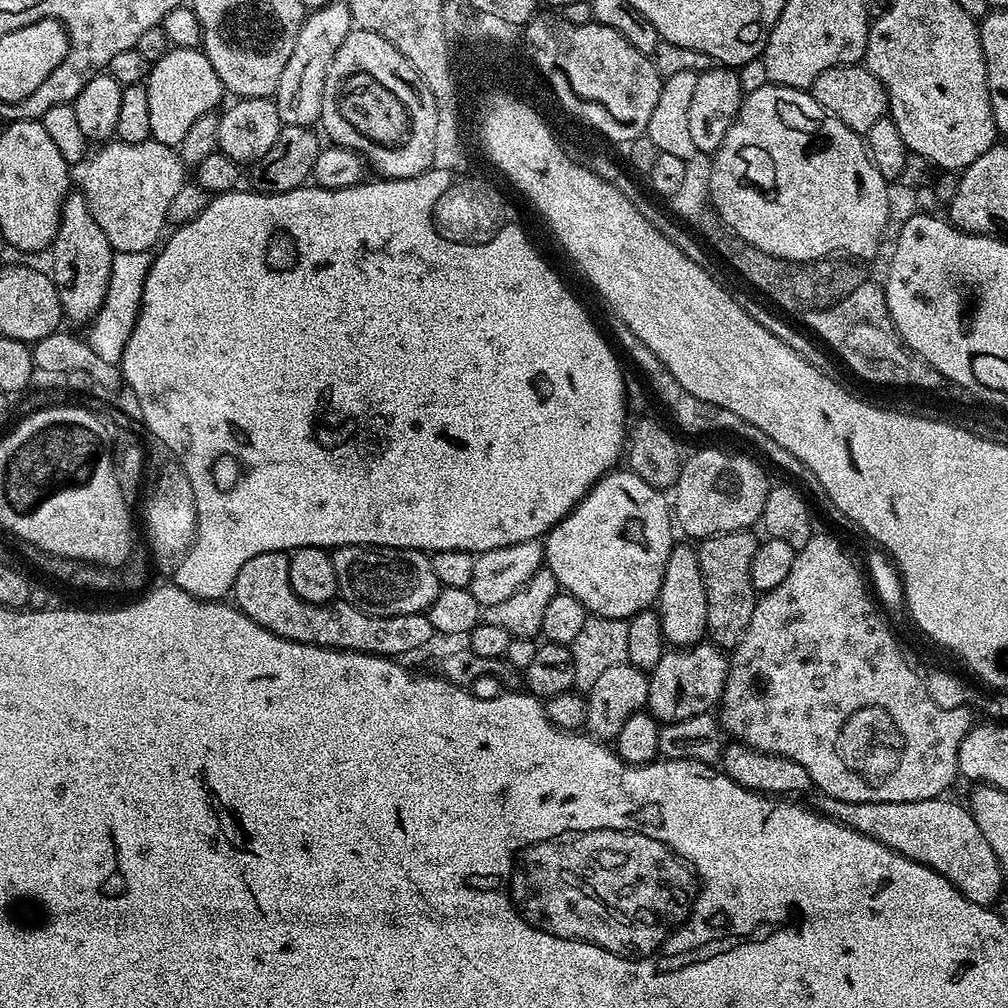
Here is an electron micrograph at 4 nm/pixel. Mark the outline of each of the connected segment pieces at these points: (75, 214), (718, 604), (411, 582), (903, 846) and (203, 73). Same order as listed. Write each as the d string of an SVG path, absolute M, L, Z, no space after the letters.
M69 191L62 206L58 234L50 249L50 275L69 321L72 319L74 323L84 326L96 317L106 298L113 255L110 242L106 242L106 234L102 234L102 226L98 226L98 222L94 222L94 214L90 214L83 192Z
M755 531L723 532L706 536L699 541L696 557L706 590L706 614L708 615L707 639L717 646L734 646L746 634L750 626L750 614L758 599L756 588L750 582L750 562L754 562L754 550L758 543Z
M347 544L330 552L334 574L338 574L339 595L371 616L427 613L440 593L440 583L423 552L409 548L374 548L366 544Z
M833 796L817 797L814 808L820 815L829 816L850 830L858 830L858 834L866 834L890 846L890 850L942 874L970 902L987 908L1001 899L1000 891L1006 884L1002 866L994 850L990 850L990 842L978 830L978 822L974 822L961 801L959 804L938 796L922 802L842 802Z
M169 47L168 53L148 69L146 95L150 105L151 139L178 146L198 118L221 107L220 99L225 99L226 93L224 83L214 74L214 66L210 66L210 58L206 58L200 48Z

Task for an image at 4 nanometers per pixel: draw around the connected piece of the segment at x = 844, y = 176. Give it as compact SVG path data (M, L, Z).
M764 82L761 88L745 95L736 111L732 125L726 130L726 138L716 147L711 157L712 172L709 178L709 190L712 204L723 225L729 232L746 241L750 246L762 250L768 256L776 256L779 260L789 262L811 262L835 257L837 254L857 256L860 260L868 260L880 248L880 239L884 236L884 227L888 224L890 209L887 202L889 181L882 178L879 170L873 166L872 157L868 155L865 137L859 132L850 130L838 118L834 118L825 108L812 97L811 91L802 88L787 88L781 84Z

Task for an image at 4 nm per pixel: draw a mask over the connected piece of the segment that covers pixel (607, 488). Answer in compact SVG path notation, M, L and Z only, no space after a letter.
M613 470L598 481L580 499L569 516L564 516L543 537L544 562L560 583L586 611L594 616L627 621L639 612L651 609L659 601L662 578L674 547L674 512L661 489L642 482L631 470Z

